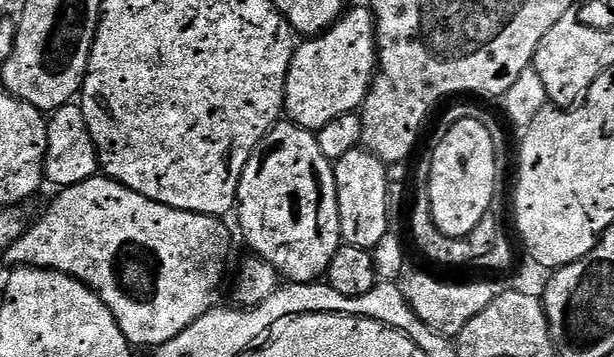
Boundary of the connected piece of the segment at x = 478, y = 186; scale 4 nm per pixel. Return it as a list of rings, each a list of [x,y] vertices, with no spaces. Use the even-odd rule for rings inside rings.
[[[458,120],[442,136],[442,141],[434,148],[430,156],[430,201],[432,216],[436,226],[449,236],[467,236],[480,226],[480,222],[491,211],[494,191],[498,188],[498,148],[494,145],[494,136],[478,120]]]

